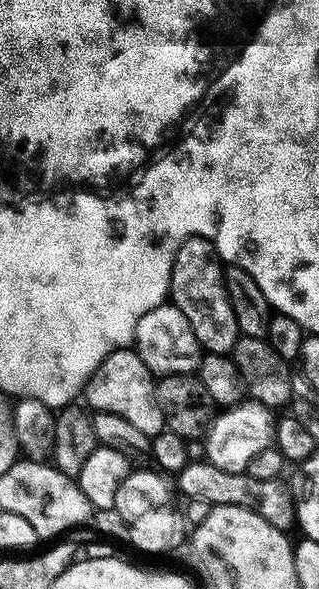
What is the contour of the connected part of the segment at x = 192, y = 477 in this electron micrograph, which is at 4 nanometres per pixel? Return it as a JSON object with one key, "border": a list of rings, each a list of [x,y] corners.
{"border":[[[205,459],[191,460],[190,464],[185,465],[176,475],[178,481],[177,492],[183,493],[183,498],[191,501],[203,501],[212,505],[239,505],[245,509],[256,511],[272,527],[283,531],[293,530],[296,525],[296,501],[288,490],[282,486],[281,480],[261,481],[252,479],[252,475],[245,473],[233,473],[232,471],[220,471],[210,461]]]}

